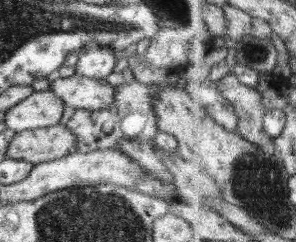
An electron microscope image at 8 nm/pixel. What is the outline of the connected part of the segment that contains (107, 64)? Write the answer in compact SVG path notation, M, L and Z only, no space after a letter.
M91 45L79 51L75 72L91 79L105 79L114 70L117 57L111 46Z

